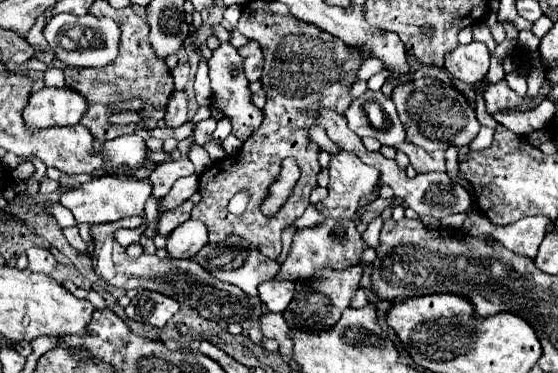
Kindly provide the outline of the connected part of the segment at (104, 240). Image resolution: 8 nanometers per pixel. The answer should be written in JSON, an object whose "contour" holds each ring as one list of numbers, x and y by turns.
{"contour":[[147,203,147,213,145,219,121,219,115,223,103,223,103,225,93,225,91,227,91,237,95,239,95,253,93,253,93,269,99,277,103,277,107,283,123,289,149,289,149,291,159,291,163,295,173,297,181,305,191,305,197,309,197,313,209,321,215,323,241,323,241,325,253,325,255,321,261,319,263,307,259,297,243,295,239,287,231,283,223,283,221,279,215,279,211,273,207,273,197,261,185,259,159,259,157,255,141,255,137,259,129,259,125,255,125,249,115,241,113,233,119,228,136,228,142,223,151,223,157,217,159,211,155,211,155,203]]}

